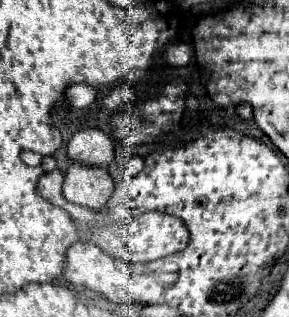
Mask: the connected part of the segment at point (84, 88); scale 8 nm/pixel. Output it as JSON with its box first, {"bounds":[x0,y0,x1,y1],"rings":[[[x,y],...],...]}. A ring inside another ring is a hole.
{"bounds":[66,84,98,108],"rings":[[[72,84],[68,90],[66,90],[66,100],[74,106],[74,108],[86,108],[94,102],[98,90],[94,90],[92,86],[88,84]]]}

